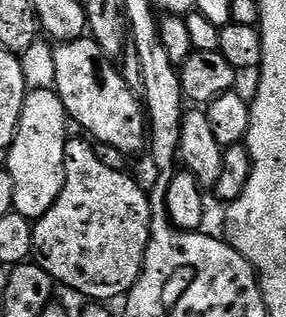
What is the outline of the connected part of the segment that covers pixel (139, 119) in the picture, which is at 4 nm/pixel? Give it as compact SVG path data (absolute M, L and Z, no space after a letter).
M91 37L76 39L73 43L59 44L51 52L55 67L54 90L59 95L62 105L68 110L68 118L77 123L97 144L105 143L118 149L125 157L132 157L146 147L146 114L141 100L134 97L127 89L121 68L102 53L102 49Z

